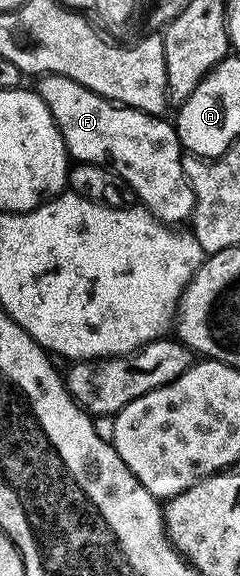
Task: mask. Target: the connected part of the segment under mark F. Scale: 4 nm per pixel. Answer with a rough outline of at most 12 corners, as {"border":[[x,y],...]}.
{"border":[[38,77],[74,163],[115,171],[160,222],[192,219],[172,121]]}

